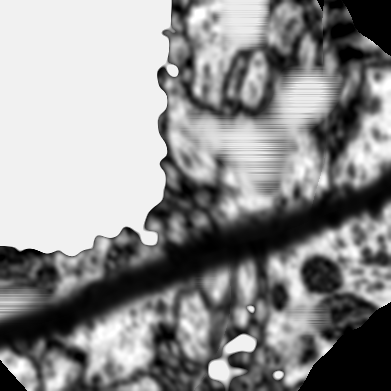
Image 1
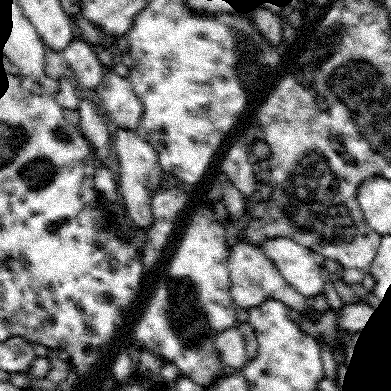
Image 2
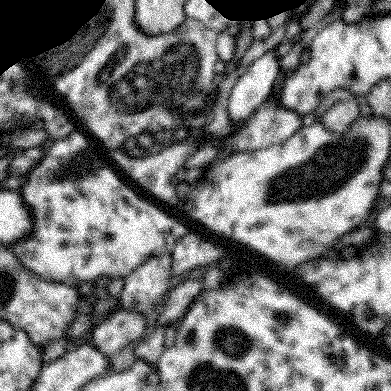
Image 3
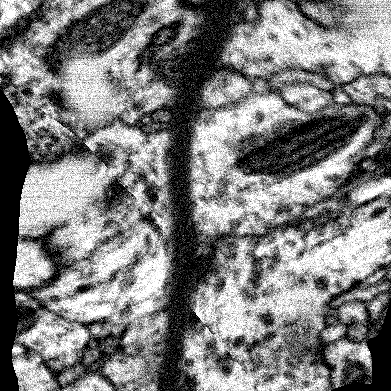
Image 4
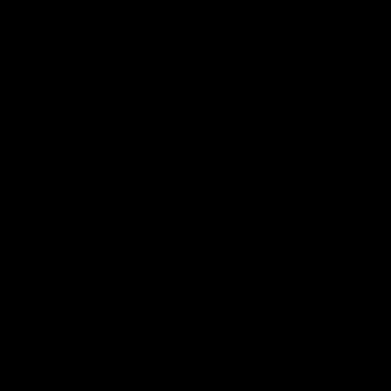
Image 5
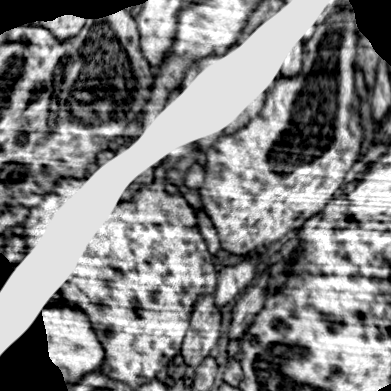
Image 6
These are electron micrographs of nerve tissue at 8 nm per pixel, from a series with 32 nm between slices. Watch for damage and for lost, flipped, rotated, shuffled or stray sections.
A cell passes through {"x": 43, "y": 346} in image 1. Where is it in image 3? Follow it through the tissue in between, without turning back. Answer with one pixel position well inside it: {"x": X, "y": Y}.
{"x": 13, "y": 182}

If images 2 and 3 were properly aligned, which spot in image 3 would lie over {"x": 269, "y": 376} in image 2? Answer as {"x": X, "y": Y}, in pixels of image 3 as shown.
{"x": 356, "y": 70}

